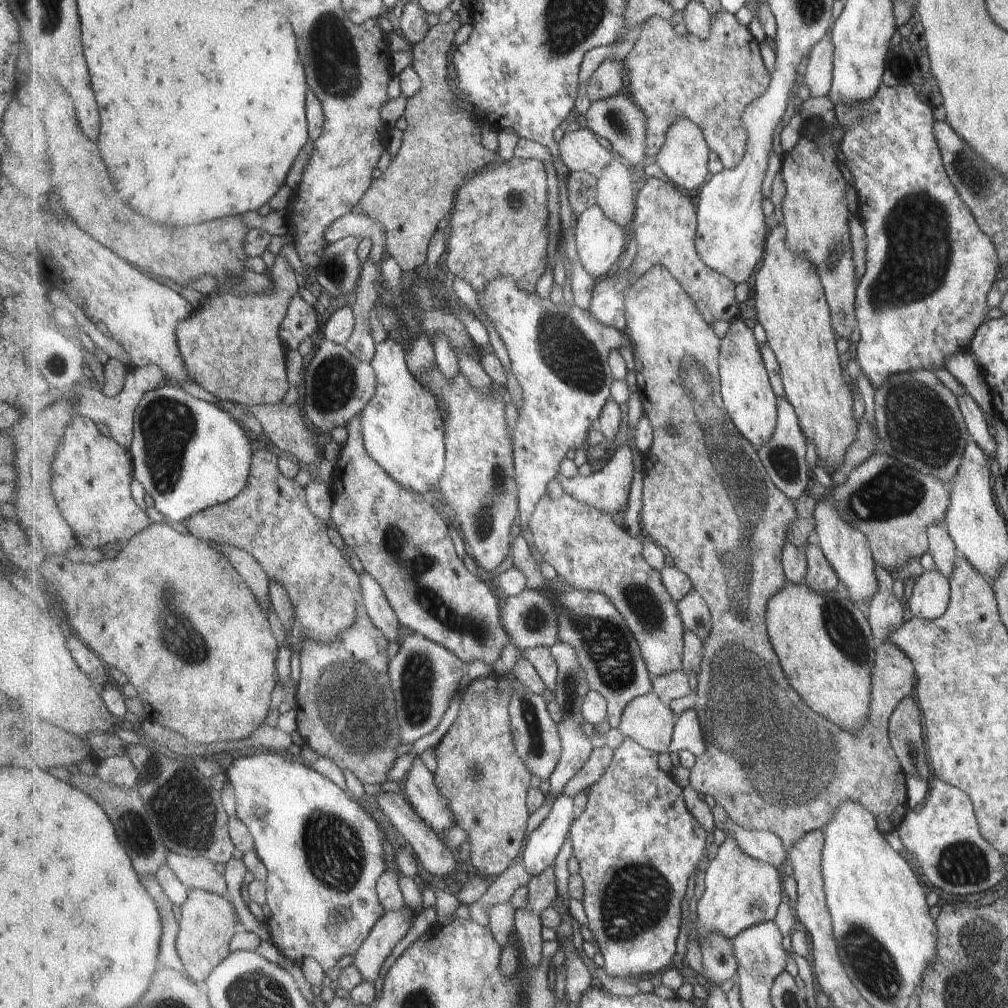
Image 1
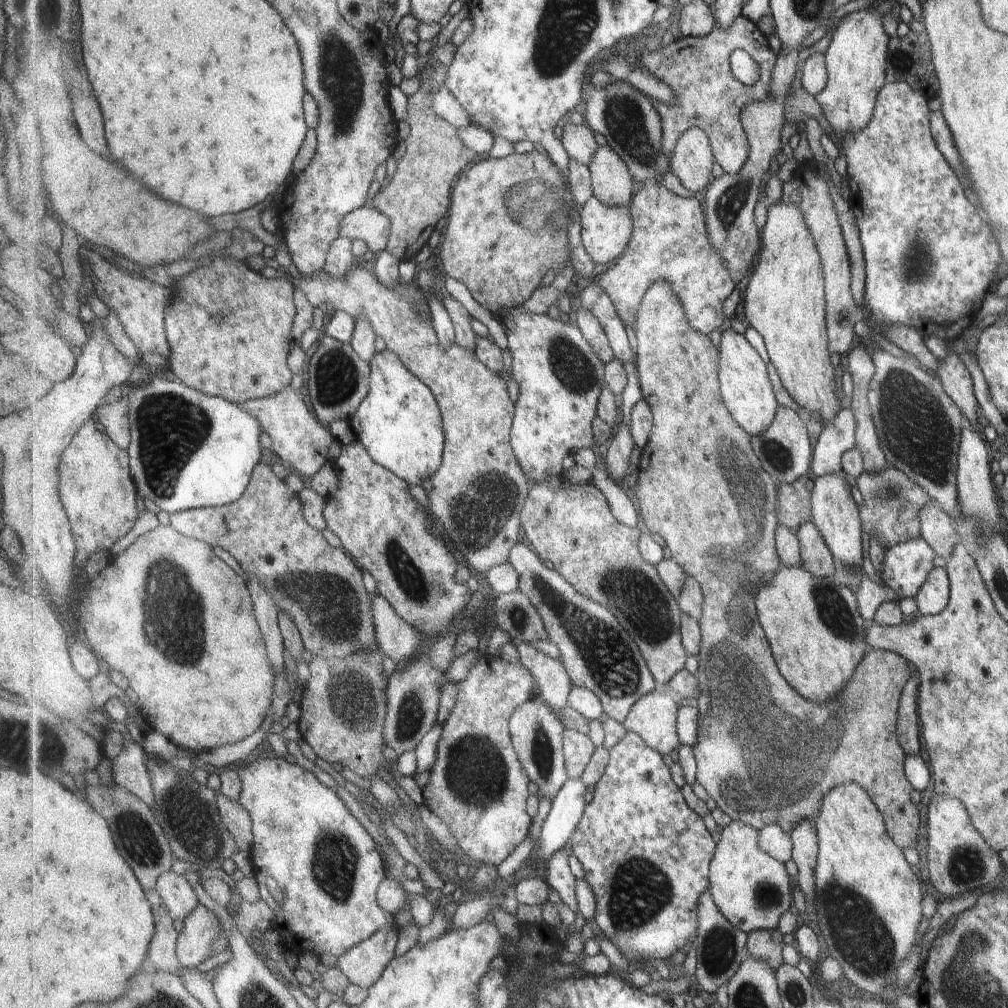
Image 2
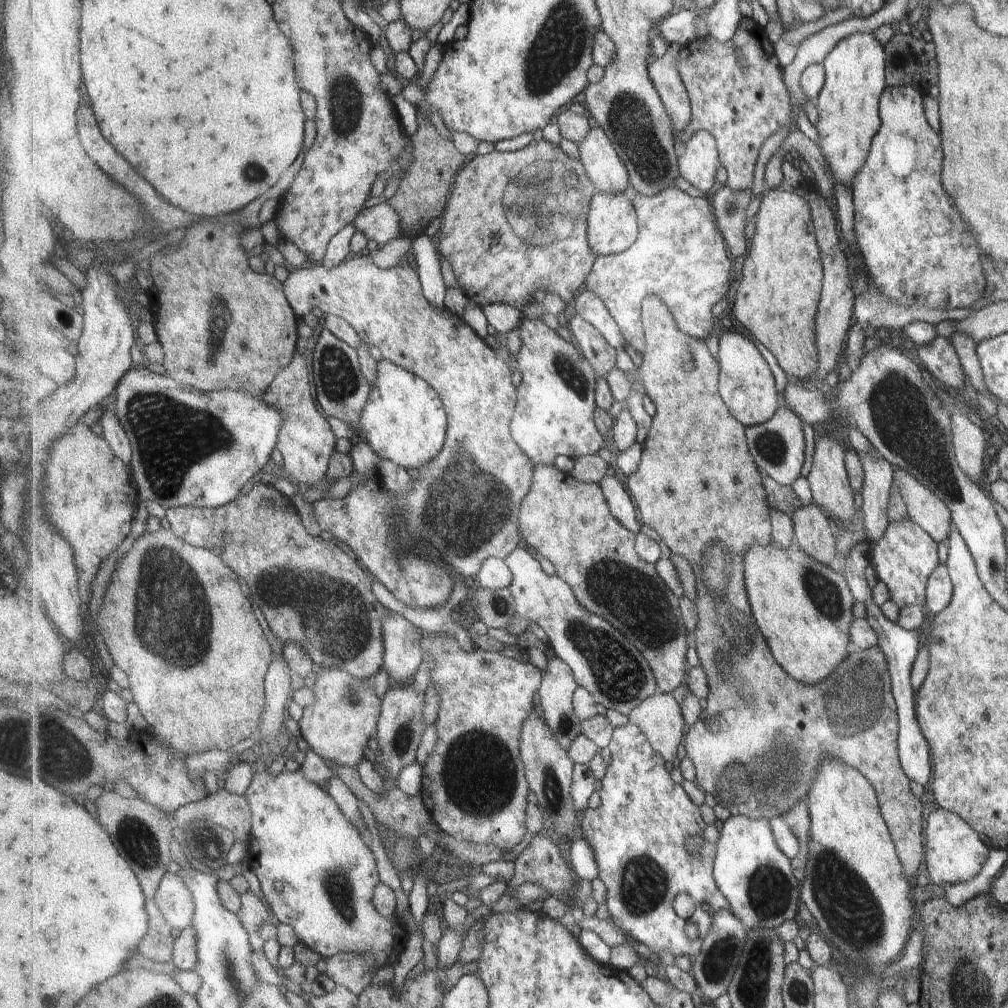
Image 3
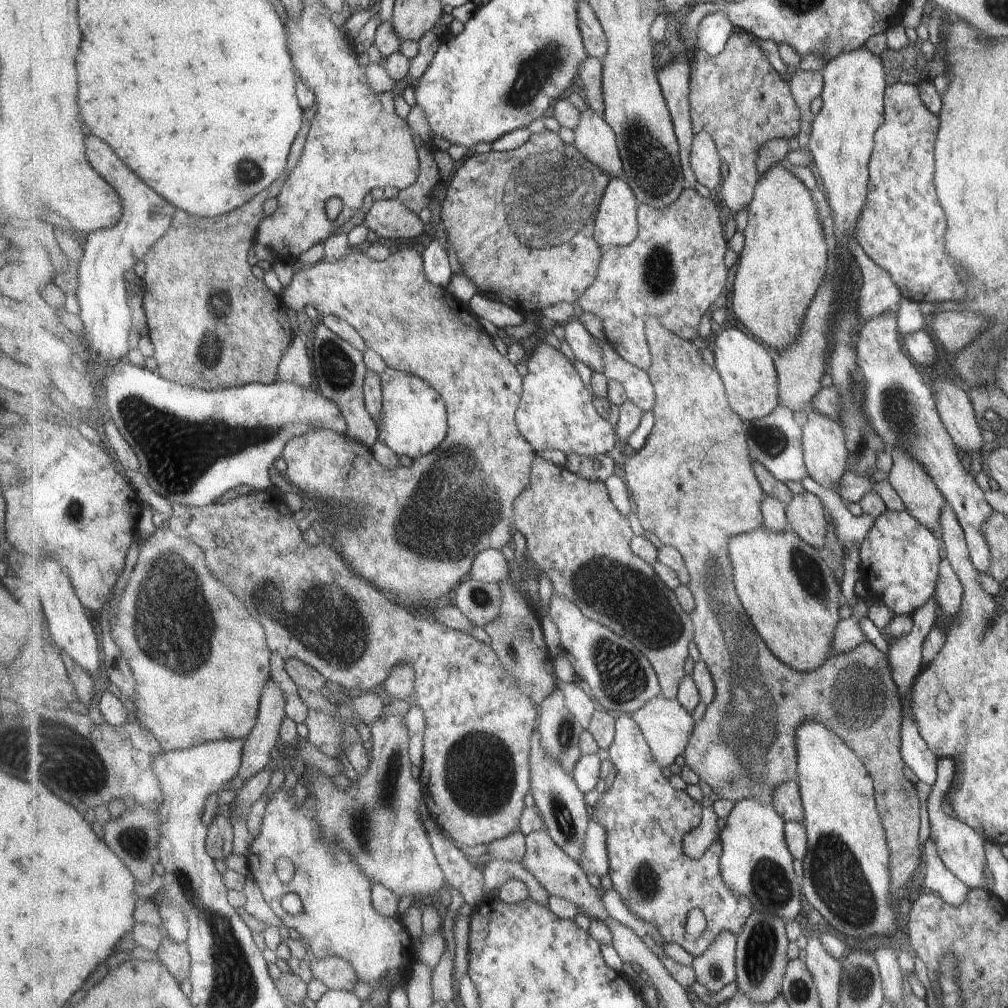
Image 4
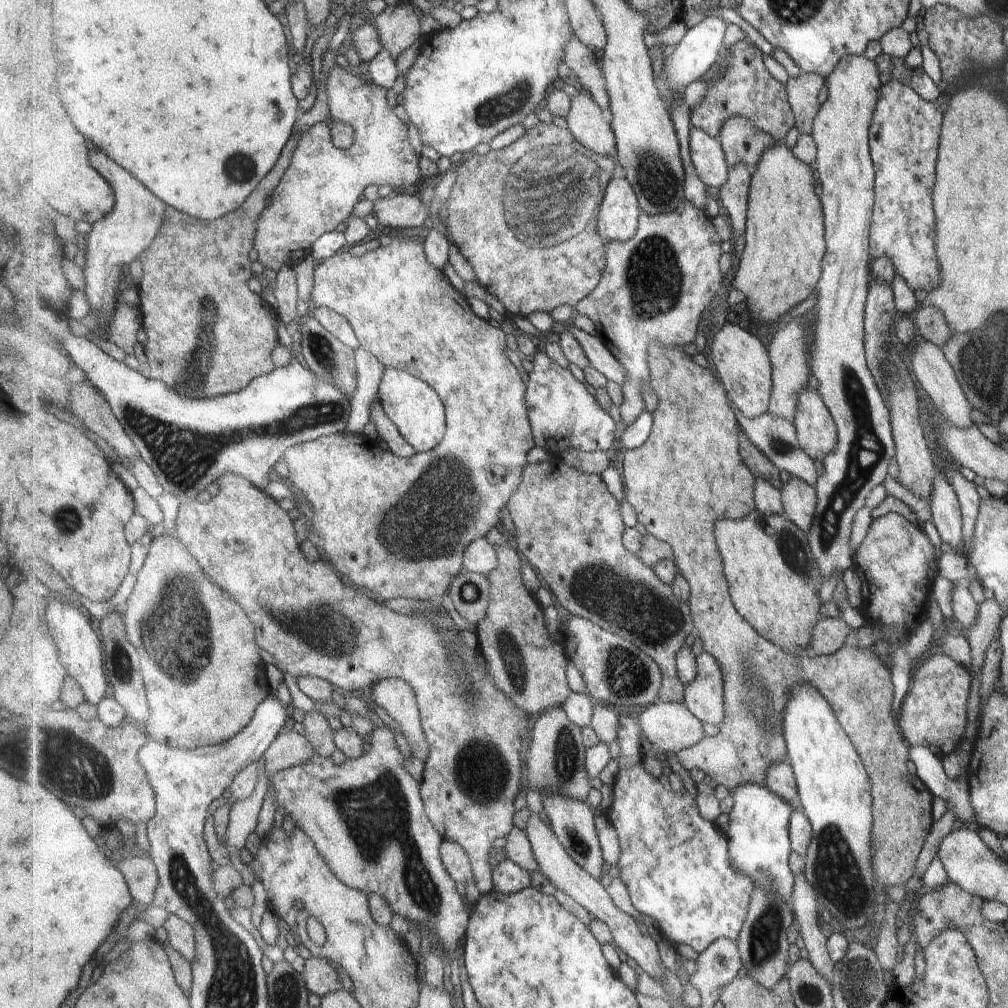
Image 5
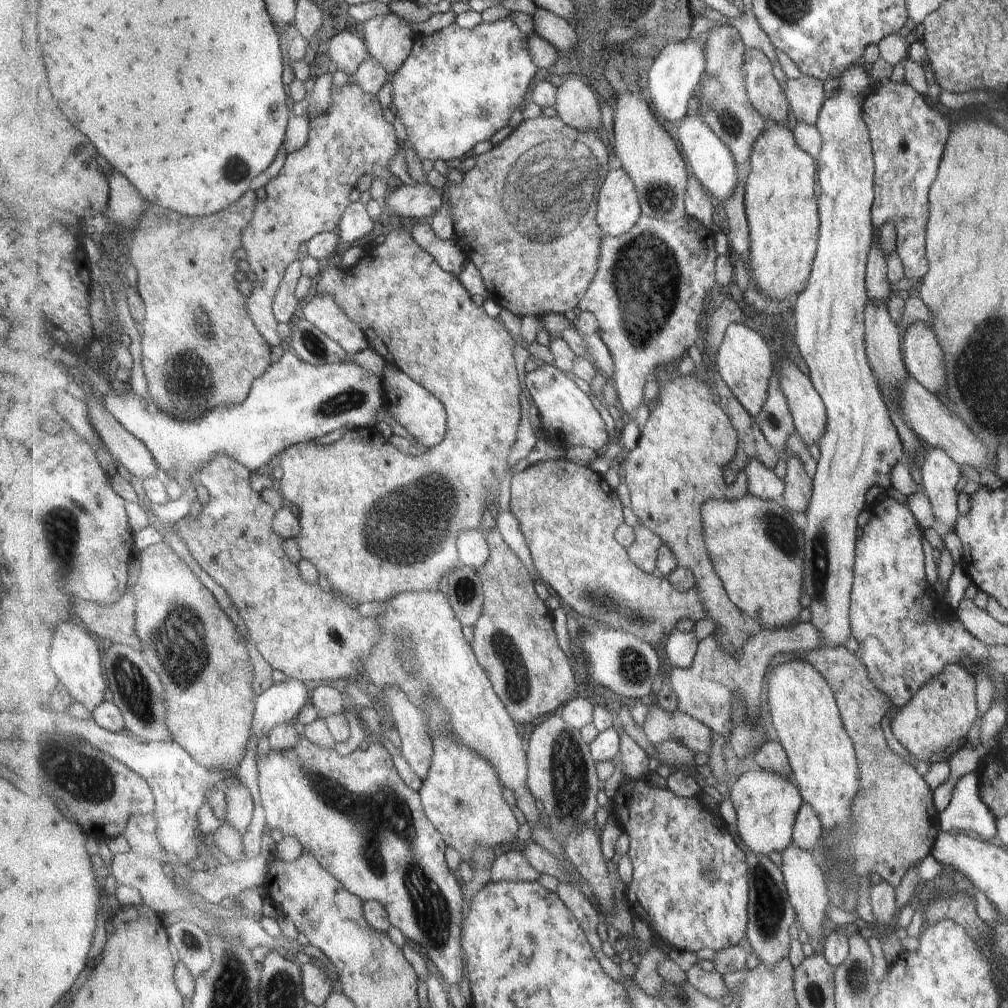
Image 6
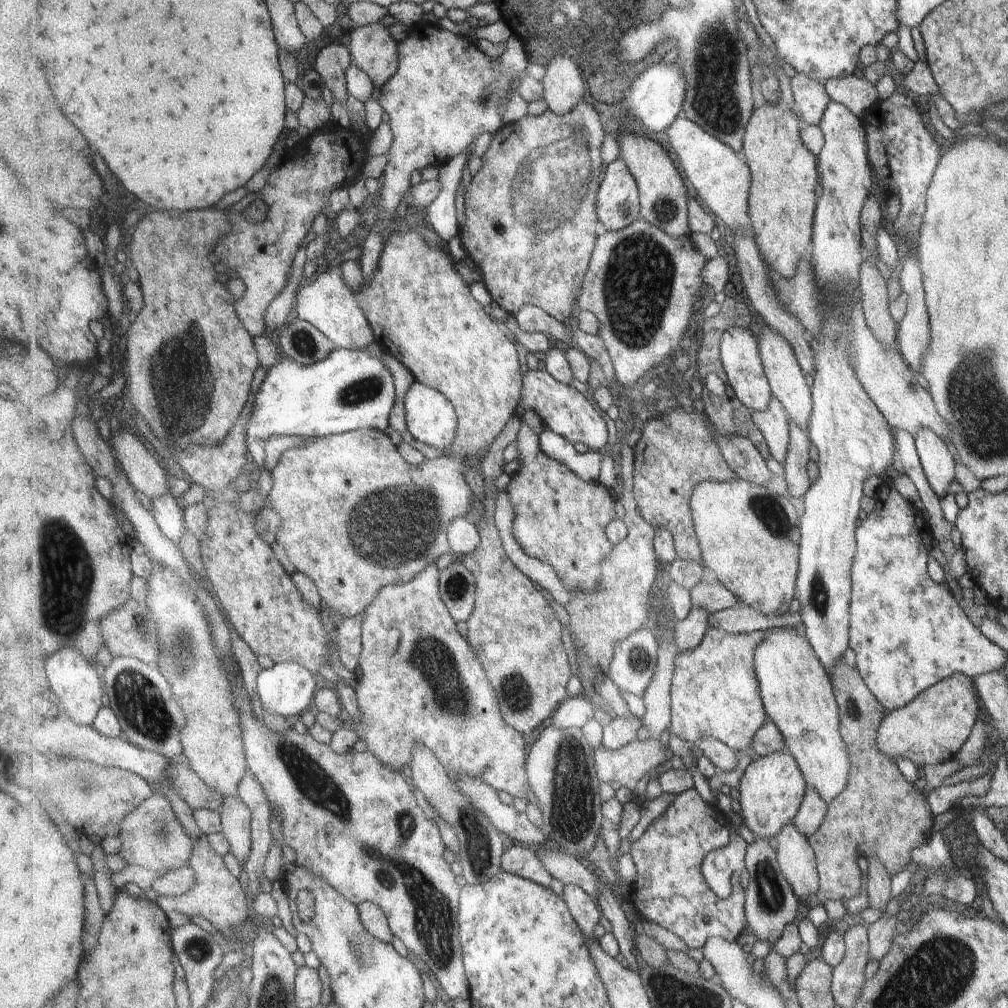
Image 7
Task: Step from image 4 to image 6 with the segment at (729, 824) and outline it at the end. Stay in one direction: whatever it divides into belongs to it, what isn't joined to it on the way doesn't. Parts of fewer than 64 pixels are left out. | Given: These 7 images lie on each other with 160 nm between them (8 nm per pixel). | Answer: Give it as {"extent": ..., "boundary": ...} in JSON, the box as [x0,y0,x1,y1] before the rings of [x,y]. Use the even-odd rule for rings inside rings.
{"extent":[728,769,804,856],"boundary":[[[765,769],[749,771],[737,780],[728,797],[738,814],[738,835],[754,853],[767,856],[771,852],[782,854],[792,843],[796,818],[804,803],[794,779]]]}

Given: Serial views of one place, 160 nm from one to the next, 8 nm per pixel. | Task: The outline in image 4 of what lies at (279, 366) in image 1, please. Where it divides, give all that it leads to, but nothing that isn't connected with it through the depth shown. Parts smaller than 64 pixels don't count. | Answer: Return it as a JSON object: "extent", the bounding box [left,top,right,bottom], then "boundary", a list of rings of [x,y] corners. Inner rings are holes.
{"extent":[142,170,294,390],"boundary":[[[286,170],[267,190],[229,214],[201,218],[178,209],[167,234],[147,252],[143,260],[146,272],[142,288],[144,309],[148,316],[147,330],[157,350],[157,372],[166,379],[207,390],[278,381],[279,362],[291,346],[294,330],[289,324],[288,308],[281,297],[273,294],[269,286],[253,274],[247,256],[257,242],[258,229],[265,218],[263,204],[269,198],[282,194],[289,174],[290,171]]]}

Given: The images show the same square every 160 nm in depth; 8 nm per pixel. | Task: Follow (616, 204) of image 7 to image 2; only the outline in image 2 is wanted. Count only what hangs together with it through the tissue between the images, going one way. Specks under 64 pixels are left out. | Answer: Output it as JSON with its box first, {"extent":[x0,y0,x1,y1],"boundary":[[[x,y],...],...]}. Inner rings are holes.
{"extent":[579,195,634,264],"boundary":[[[593,195],[579,211],[582,218],[583,244],[597,264],[609,264],[626,252],[634,233],[630,207],[612,207]]]}

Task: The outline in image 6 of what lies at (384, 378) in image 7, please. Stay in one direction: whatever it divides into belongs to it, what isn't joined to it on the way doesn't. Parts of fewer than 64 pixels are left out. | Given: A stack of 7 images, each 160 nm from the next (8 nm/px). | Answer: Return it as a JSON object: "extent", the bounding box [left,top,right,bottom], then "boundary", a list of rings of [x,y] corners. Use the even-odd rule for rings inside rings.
{"extent":[105,351,385,487],"boundary":[[[286,351],[280,361],[273,362],[261,378],[254,380],[250,396],[245,402],[217,407],[195,418],[195,422],[177,418],[175,414],[167,414],[151,400],[151,396],[145,395],[142,399],[131,390],[124,394],[113,391],[106,396],[105,403],[109,412],[149,448],[156,460],[159,474],[174,478],[185,487],[190,485],[190,480],[199,480],[200,470],[215,460],[216,455],[230,455],[251,472],[261,472],[267,468],[273,456],[279,456],[287,447],[317,440],[341,428],[353,430],[373,427],[377,422],[377,412],[385,407],[385,396],[383,379],[353,360],[315,366],[300,359],[294,352]]]}

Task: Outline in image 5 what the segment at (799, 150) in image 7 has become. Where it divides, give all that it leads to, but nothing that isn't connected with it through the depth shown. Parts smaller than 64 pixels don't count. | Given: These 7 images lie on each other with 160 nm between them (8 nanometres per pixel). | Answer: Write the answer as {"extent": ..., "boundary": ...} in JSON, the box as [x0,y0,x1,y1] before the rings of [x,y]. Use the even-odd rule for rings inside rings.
{"extent":[732,142,826,327],"boundary":[[[778,142],[762,155],[760,164],[753,170],[748,222],[744,235],[746,243],[740,258],[740,267],[732,284],[746,299],[749,298],[746,302],[751,316],[763,324],[778,327],[775,322],[789,319],[789,312],[797,304],[805,302],[819,285],[822,273],[821,256],[826,252],[826,242],[823,242],[822,204],[819,204],[819,200],[819,196],[815,194],[811,168],[798,160],[783,142]]]}

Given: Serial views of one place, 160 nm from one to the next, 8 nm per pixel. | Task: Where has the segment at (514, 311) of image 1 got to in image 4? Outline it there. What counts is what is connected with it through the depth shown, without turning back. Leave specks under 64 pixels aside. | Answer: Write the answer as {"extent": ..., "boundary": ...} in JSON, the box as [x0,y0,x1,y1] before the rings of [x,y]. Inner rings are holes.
{"extent":[517,341,619,456],"boundary":[[[546,341],[539,342],[535,350],[529,354],[525,365],[528,368],[528,374],[524,377],[524,392],[517,423],[523,436],[531,442],[535,451],[548,448],[551,451],[562,451],[566,456],[570,453],[578,453],[581,456],[599,456],[599,454],[609,454],[613,448],[616,448],[615,446],[618,446],[619,439],[616,429],[611,428],[611,424],[599,414],[594,404],[595,395],[585,386],[585,382],[581,380],[581,374],[563,356],[563,352],[553,348]]]}

